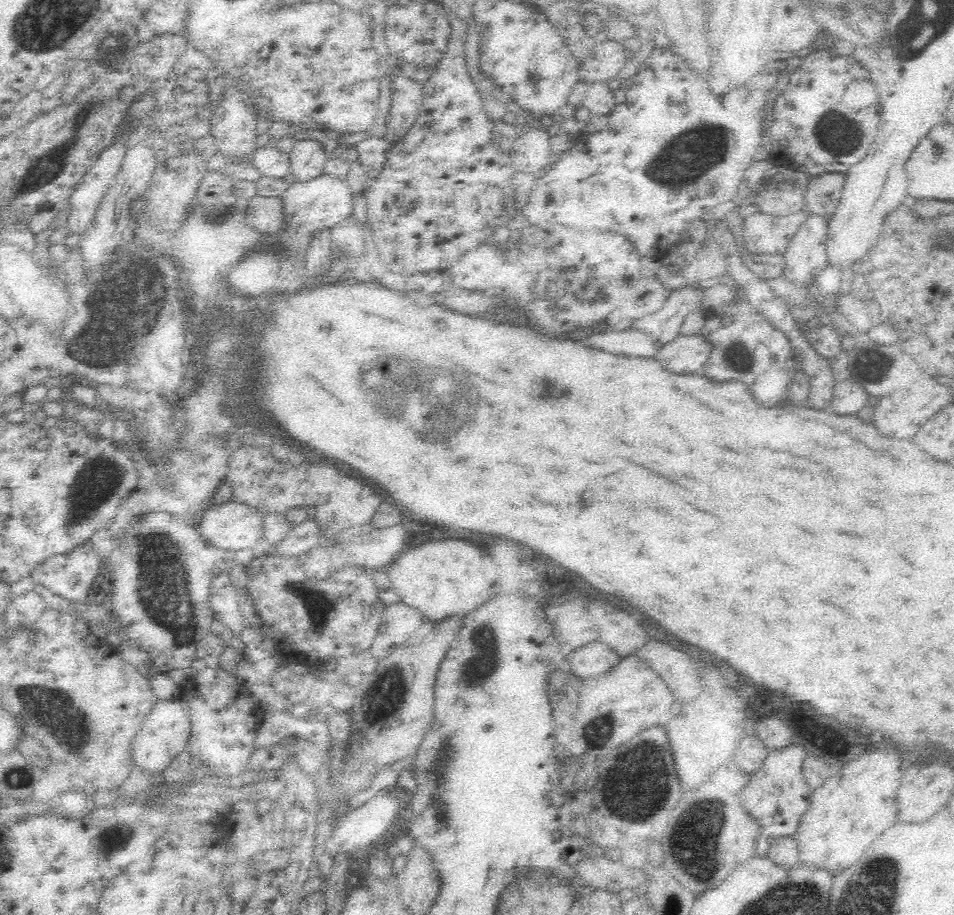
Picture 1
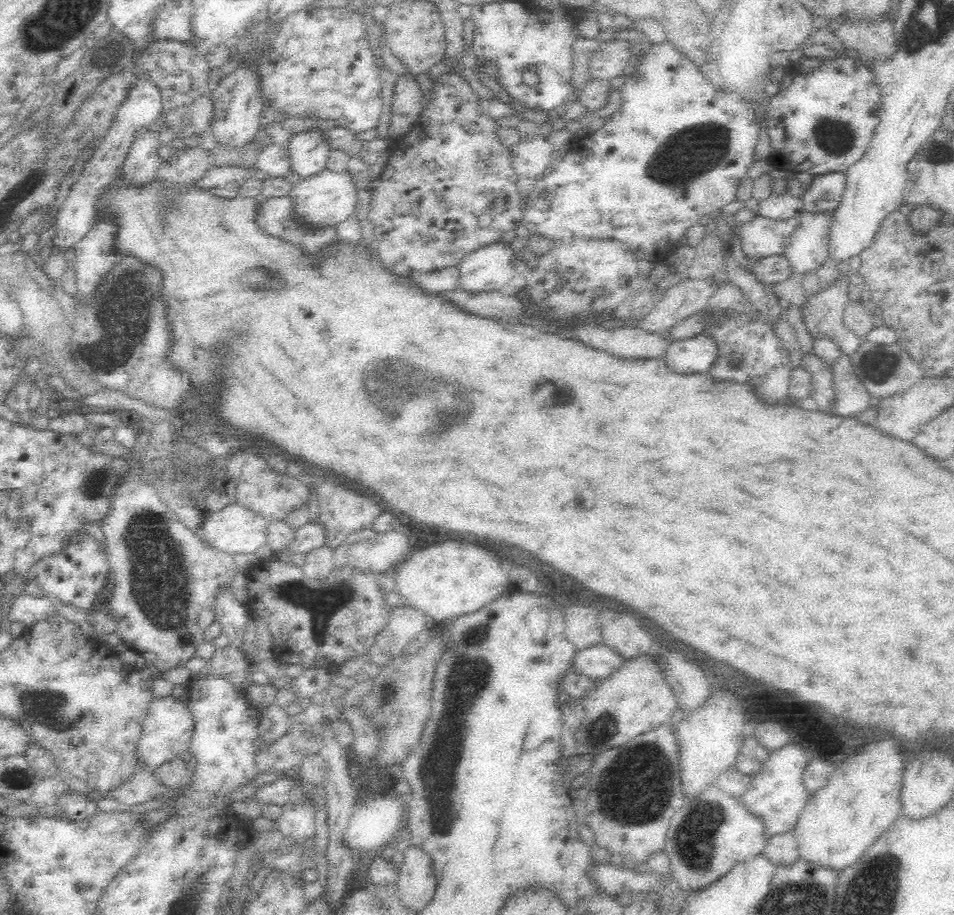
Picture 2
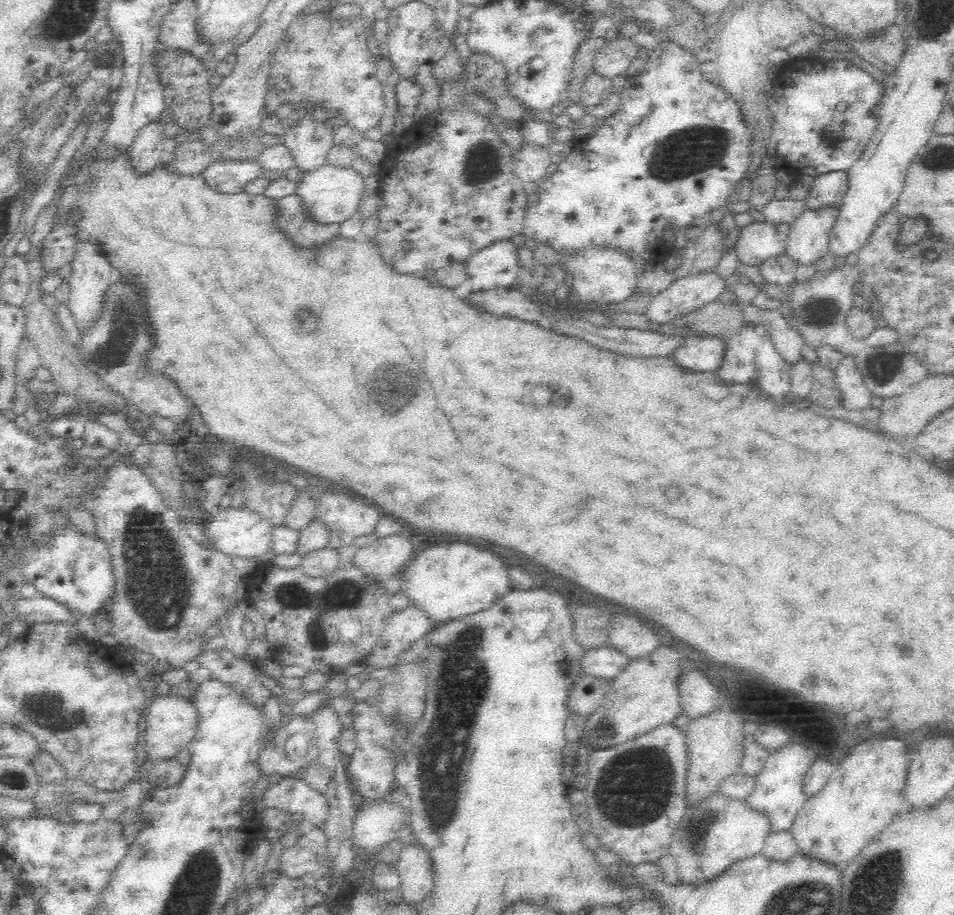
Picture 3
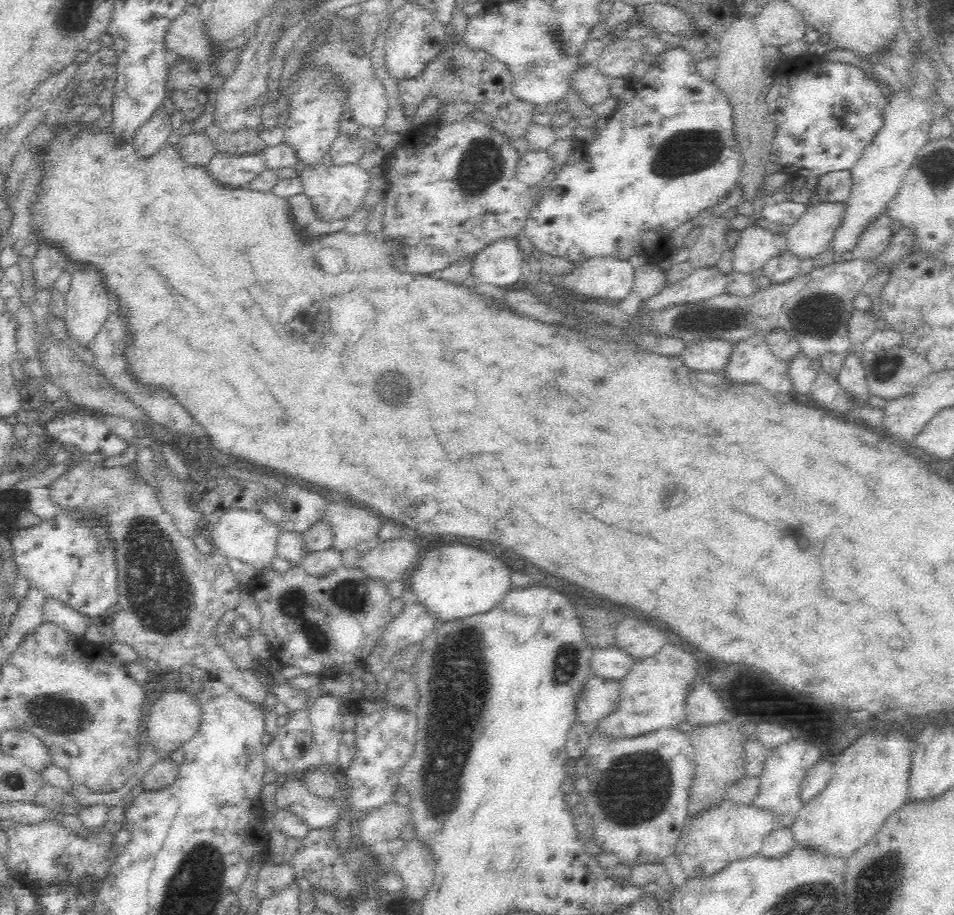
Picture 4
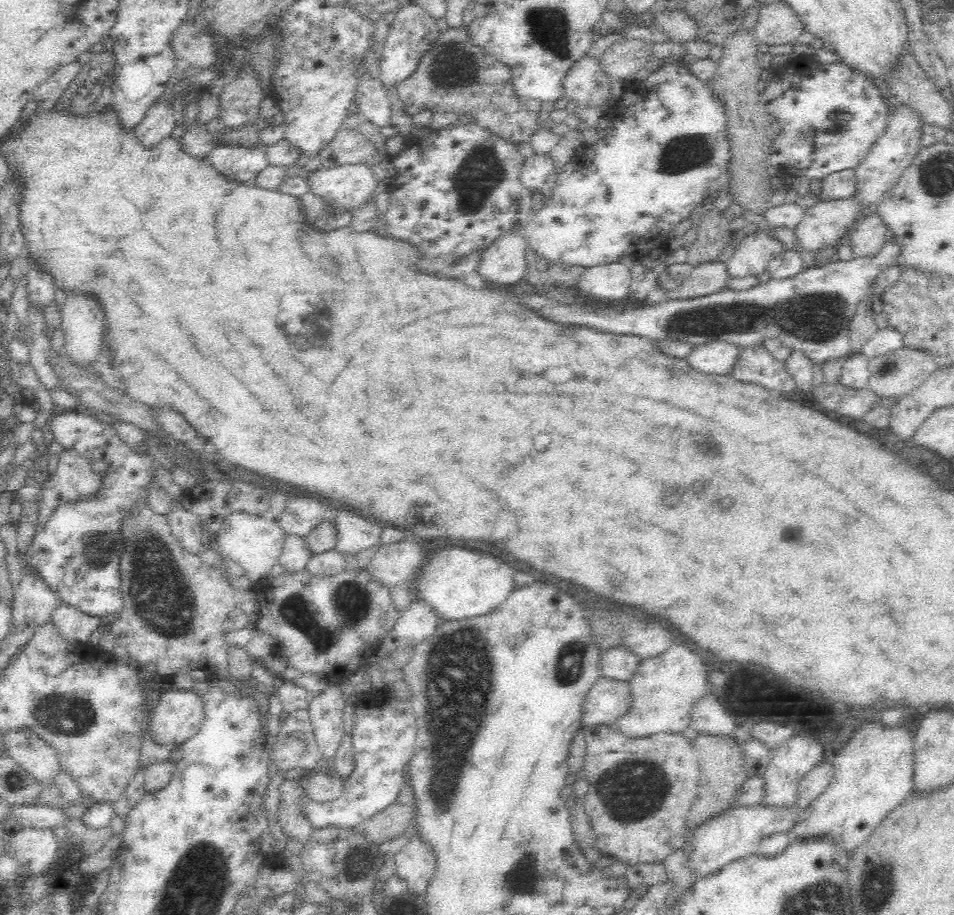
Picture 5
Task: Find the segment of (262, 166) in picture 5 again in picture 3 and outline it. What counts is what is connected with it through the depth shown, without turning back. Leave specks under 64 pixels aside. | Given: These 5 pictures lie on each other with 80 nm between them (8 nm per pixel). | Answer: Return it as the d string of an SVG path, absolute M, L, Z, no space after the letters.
M256 161L250 162L215 162L204 170L202 178L206 186L220 194L235 195L258 176L264 175Z

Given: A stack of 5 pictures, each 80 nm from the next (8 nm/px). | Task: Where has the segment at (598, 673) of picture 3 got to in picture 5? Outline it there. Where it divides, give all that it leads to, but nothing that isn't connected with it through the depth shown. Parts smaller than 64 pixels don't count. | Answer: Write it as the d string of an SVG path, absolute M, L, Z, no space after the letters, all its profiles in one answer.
M623 647L603 649L598 656L596 668L600 676L607 679L627 681L632 678L632 672L640 660Z

